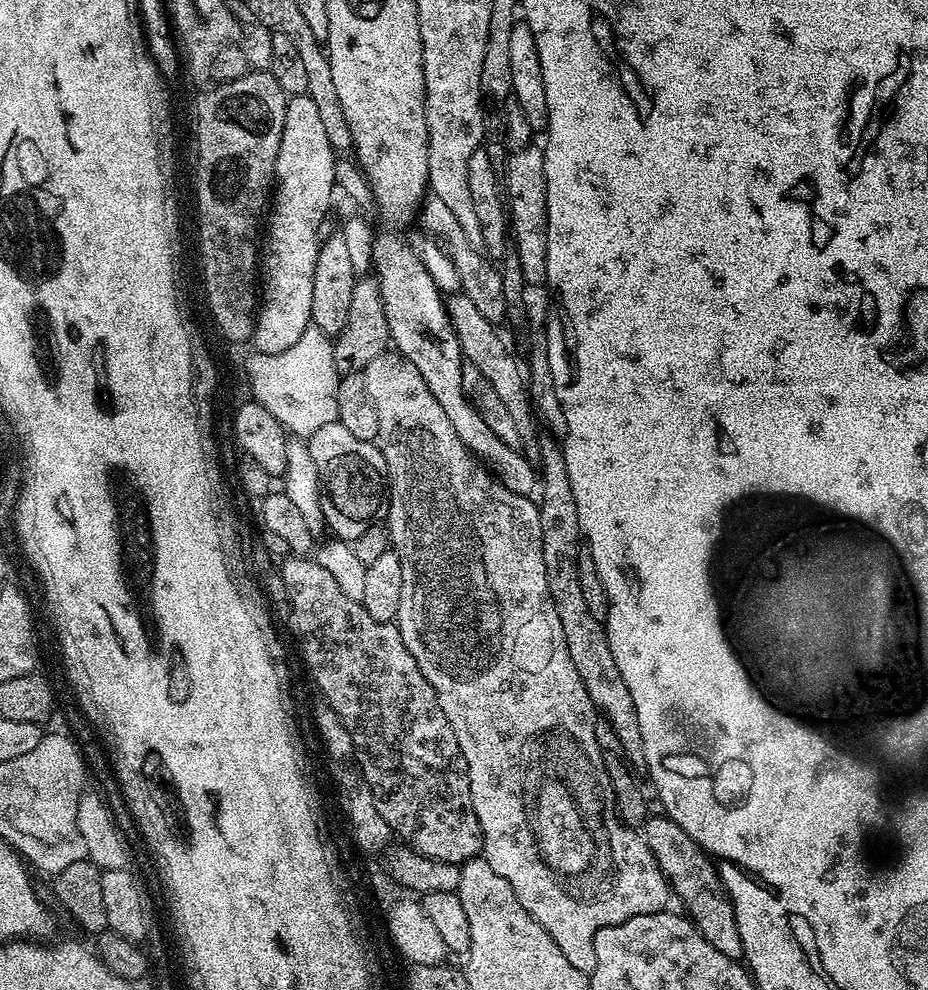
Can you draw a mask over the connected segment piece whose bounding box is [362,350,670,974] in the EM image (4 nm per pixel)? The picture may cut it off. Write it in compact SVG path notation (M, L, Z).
M385 350L378 354L378 358L366 362L362 375L370 398L374 398L374 410L378 410L376 440L382 458L386 458L388 539L402 562L402 598L398 601L398 614L394 623L402 634L402 642L406 642L406 650L414 654L418 670L422 670L426 682L430 682L438 706L442 714L446 714L446 722L450 722L454 738L458 738L458 746L466 758L470 798L484 835L482 858L490 862L490 866L494 866L494 874L510 882L514 894L518 894L518 902L522 902L524 909L544 927L546 934L550 934L550 938L558 942L558 950L566 954L566 959L578 970L591 974L596 968L592 940L598 934L598 930L614 926L618 922L626 922L642 914L665 911L669 907L670 889L668 880L662 874L650 846L646 846L643 835L635 827L624 824L616 815L614 790L606 766L602 762L602 754L598 750L598 738L594 738L598 711L570 660L566 638L562 638L562 622L558 622L558 610L554 610L554 598L550 598L550 585L546 582L546 562L542 558L540 505L532 496L514 494L514 490L506 490L506 486L502 486L491 471L469 452L462 438L454 434L454 426L450 426L446 410L438 406L438 398L430 394L426 378L418 374L418 366L414 366L410 358L395 350Z

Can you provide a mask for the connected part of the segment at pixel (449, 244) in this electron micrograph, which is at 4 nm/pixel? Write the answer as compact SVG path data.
M431 194L425 195L418 209L418 224L425 233L437 241L448 257L454 262L454 267L458 270L458 280L460 291L474 302L474 307L485 316L492 324L499 325L500 319L504 320L508 315L508 303L504 293L504 277L501 269L496 268L491 259L477 245L466 238L466 230L458 223L458 218L454 218L454 213L442 202L442 198Z

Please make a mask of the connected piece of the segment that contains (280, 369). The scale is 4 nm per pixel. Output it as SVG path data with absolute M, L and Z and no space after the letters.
M310 326L288 350L278 354L253 351L252 357L244 364L248 384L252 387L251 399L266 406L266 410L270 410L270 414L274 414L274 418L278 418L280 425L293 437L310 437L314 430L338 421L338 382L341 373L336 371L333 347L333 341L326 333Z

